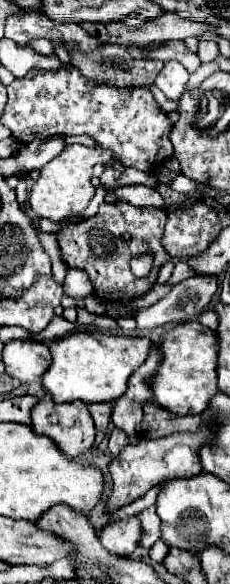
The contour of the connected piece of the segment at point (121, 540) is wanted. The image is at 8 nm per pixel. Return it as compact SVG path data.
M131 517L131 519L113 521L113 523L105 525L103 531L99 533L99 541L109 553L119 555L119 557L127 557L137 549L139 535L141 535L139 519Z

